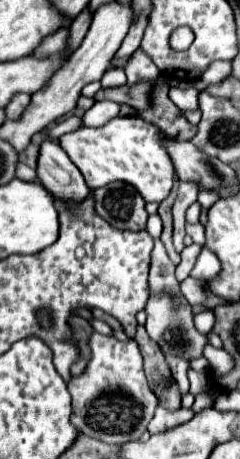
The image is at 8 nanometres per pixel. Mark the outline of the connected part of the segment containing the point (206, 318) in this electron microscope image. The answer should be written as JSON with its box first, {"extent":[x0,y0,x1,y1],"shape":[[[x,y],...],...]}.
{"extent":[194,309,215,334],"shape":[[[207,309],[204,312],[197,314],[194,317],[194,323],[199,332],[208,334],[215,324],[215,316],[213,310]]]}

